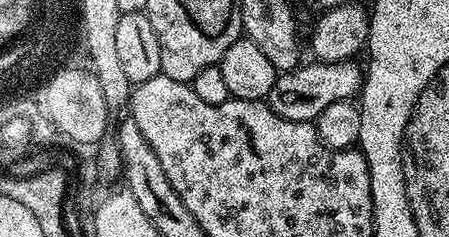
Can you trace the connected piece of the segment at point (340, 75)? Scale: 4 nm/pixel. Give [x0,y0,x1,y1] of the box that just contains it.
[266,60,362,123]

